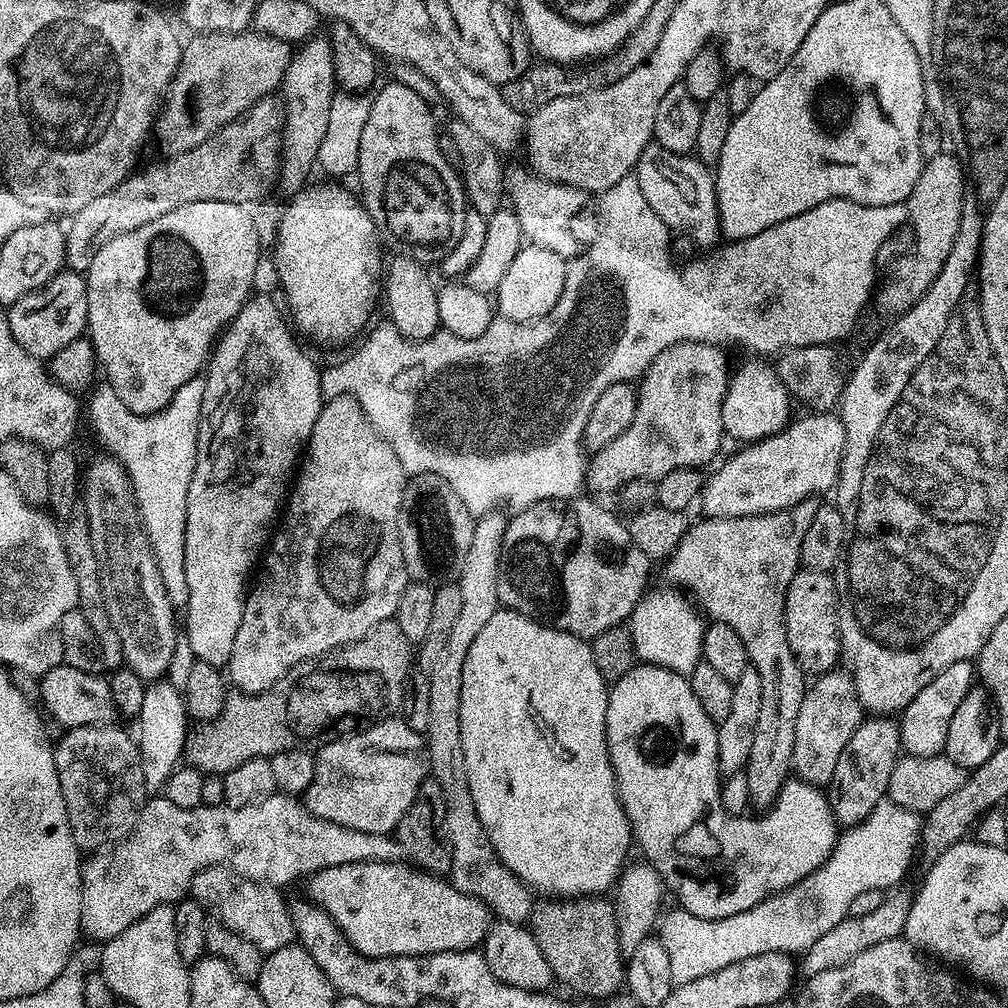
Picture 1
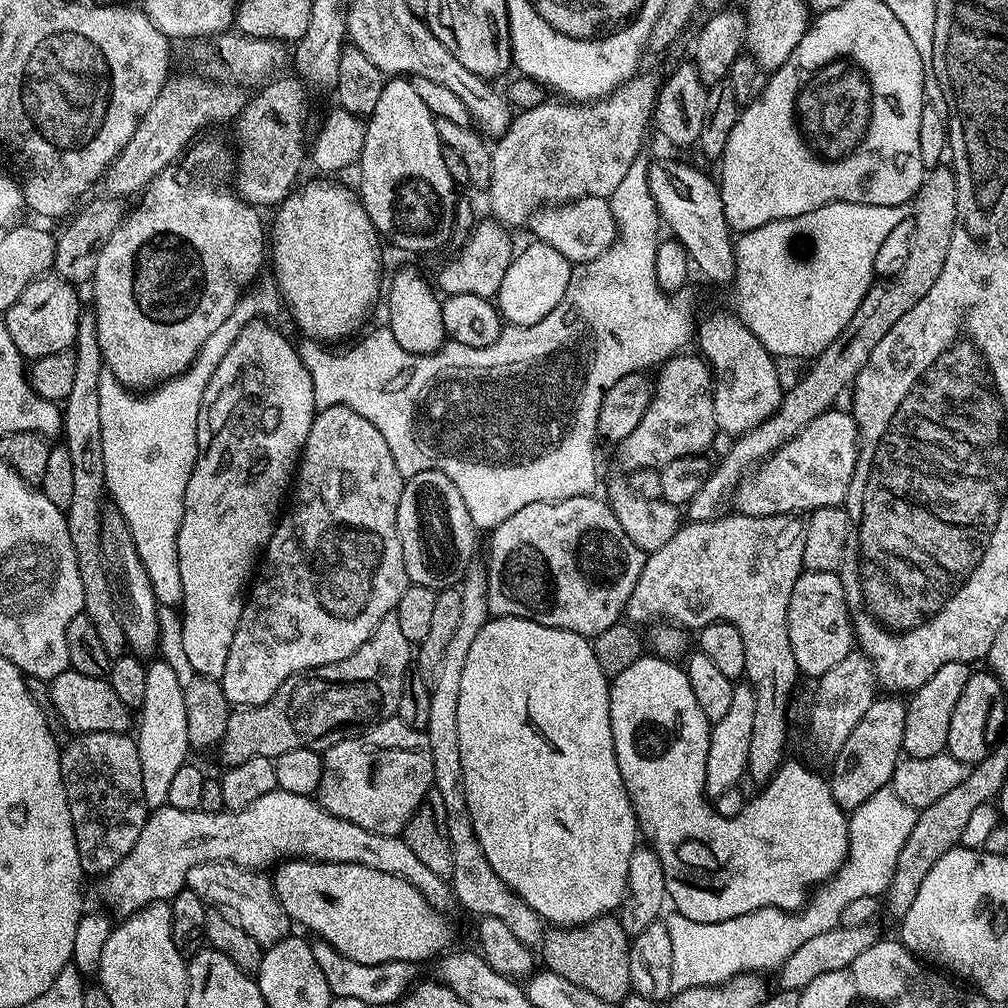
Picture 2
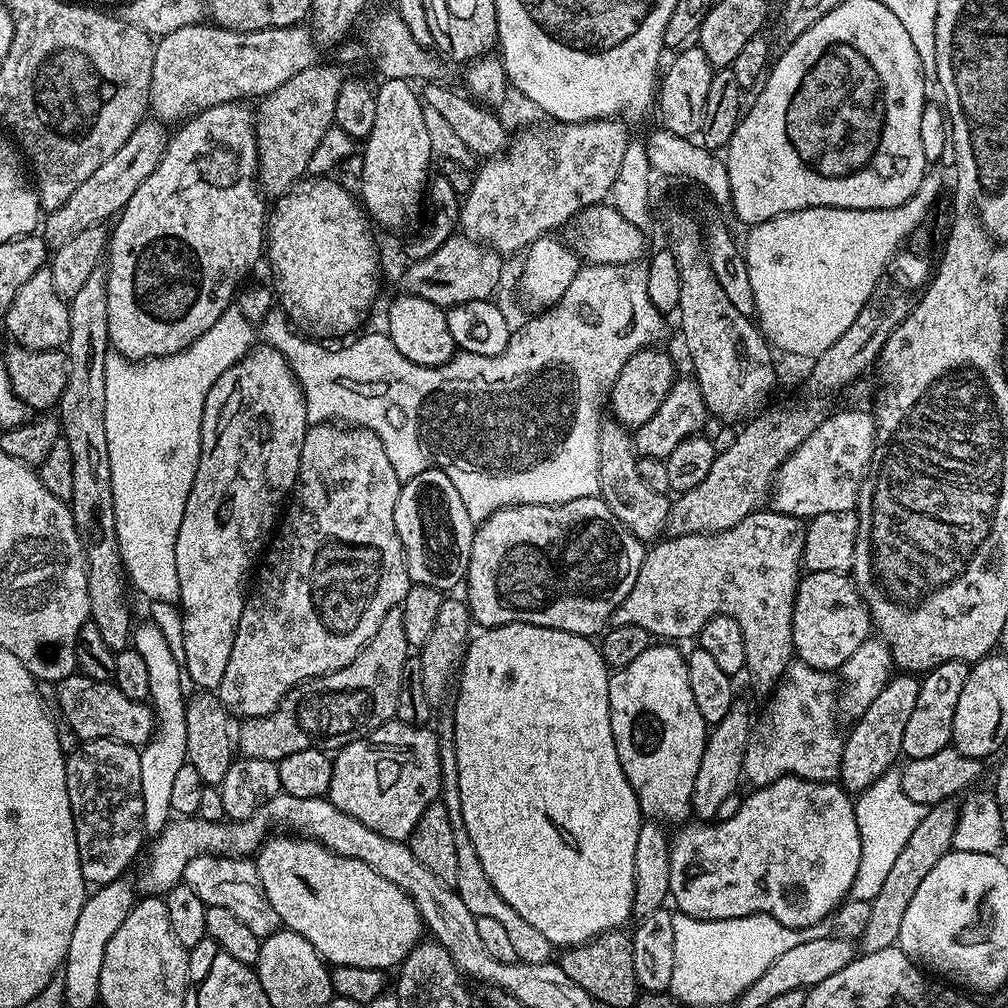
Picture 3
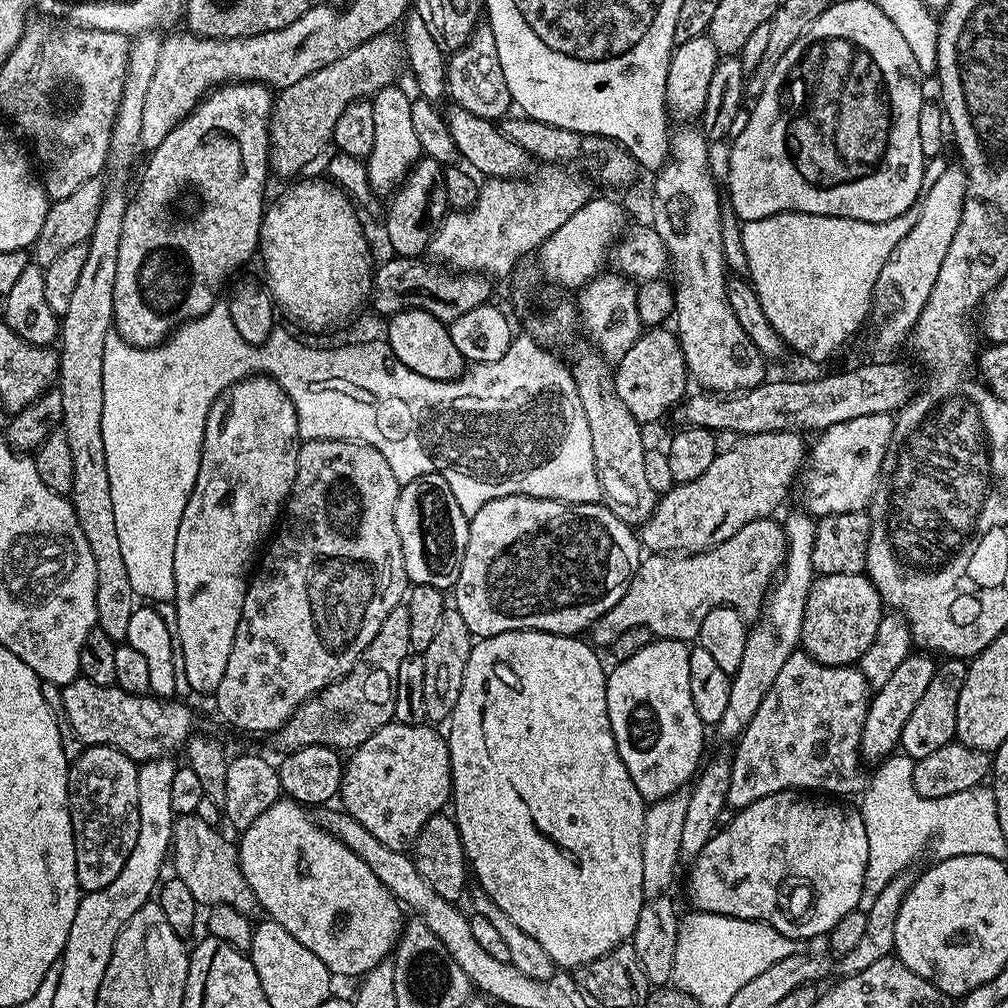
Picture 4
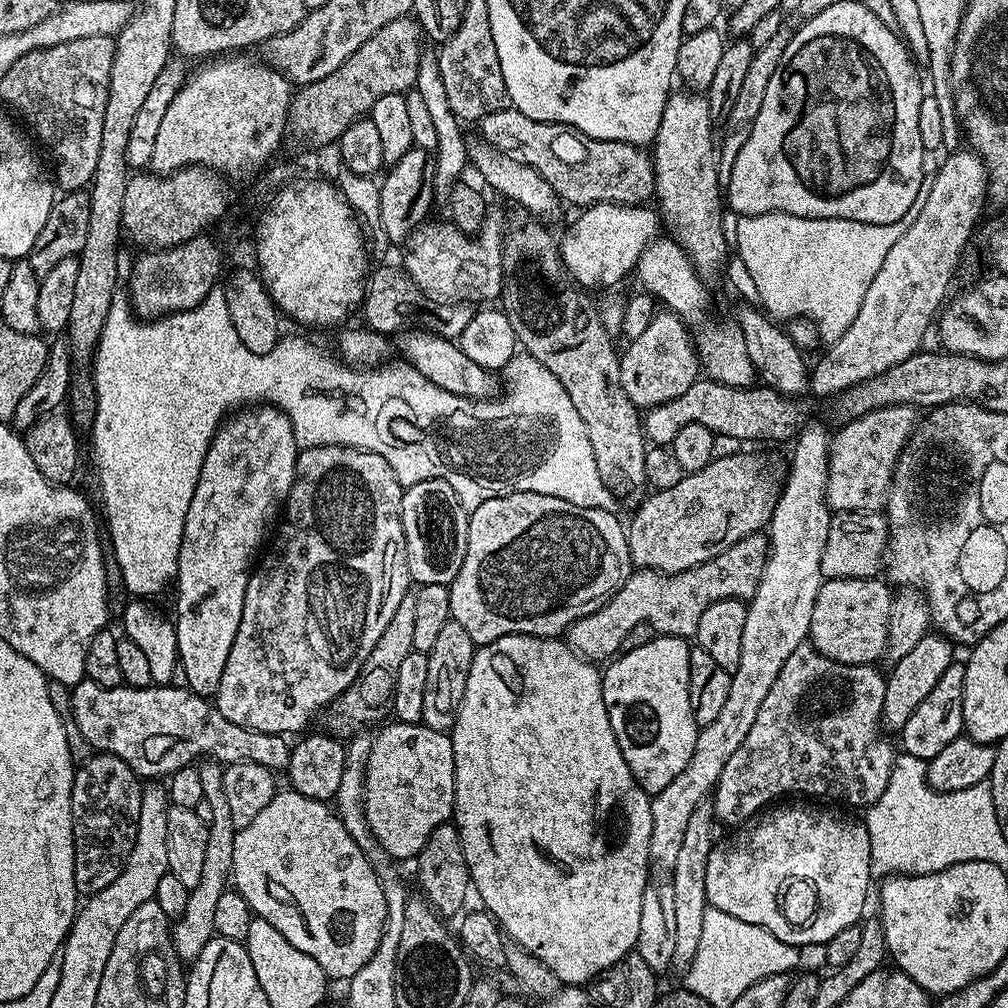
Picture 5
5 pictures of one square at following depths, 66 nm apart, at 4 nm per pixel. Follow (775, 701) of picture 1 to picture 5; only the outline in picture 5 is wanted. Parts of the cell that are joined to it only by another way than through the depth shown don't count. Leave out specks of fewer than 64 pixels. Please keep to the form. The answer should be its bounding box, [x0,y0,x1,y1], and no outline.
[566,534,768,662]

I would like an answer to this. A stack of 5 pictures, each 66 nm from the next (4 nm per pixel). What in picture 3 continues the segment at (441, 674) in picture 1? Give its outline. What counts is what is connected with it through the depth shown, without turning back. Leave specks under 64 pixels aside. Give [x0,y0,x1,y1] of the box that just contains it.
[434,715,554,964]

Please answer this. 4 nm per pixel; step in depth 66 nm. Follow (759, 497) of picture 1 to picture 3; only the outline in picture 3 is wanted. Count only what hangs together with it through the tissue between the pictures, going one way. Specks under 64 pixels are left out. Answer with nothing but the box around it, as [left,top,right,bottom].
[770,411,876,518]

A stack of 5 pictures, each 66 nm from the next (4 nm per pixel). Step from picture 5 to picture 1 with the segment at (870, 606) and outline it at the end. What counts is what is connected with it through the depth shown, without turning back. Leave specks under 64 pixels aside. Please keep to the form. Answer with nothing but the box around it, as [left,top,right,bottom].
[784,567,841,674]

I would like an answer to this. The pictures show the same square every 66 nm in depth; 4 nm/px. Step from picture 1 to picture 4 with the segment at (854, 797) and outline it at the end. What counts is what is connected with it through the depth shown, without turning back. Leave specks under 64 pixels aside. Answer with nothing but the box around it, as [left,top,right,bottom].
[860,650,937,762]

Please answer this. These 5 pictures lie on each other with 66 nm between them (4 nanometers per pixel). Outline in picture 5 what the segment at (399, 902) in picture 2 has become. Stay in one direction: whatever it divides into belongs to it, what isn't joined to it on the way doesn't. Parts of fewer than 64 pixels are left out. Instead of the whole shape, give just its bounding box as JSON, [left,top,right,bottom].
[231,790,386,982]

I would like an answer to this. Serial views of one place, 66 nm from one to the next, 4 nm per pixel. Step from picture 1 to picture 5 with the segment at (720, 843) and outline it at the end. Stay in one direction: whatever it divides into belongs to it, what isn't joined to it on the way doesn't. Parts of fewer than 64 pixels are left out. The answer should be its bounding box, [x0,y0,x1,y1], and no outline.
[602,634,874,946]

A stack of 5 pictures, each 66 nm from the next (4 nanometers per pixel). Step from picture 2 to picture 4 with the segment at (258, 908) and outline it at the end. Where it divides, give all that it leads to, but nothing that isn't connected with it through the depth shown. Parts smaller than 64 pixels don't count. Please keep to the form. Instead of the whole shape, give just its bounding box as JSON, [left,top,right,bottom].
[170,815,257,917]

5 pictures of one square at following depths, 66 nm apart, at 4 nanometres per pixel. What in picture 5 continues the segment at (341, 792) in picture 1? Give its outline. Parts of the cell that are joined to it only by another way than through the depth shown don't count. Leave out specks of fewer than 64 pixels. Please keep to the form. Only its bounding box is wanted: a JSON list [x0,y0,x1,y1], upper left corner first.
[364,722,456,862]

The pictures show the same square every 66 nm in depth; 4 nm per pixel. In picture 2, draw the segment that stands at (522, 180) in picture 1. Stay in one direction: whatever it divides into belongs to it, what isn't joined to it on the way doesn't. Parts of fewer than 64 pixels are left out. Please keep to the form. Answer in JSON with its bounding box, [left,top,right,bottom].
[530,196,617,266]

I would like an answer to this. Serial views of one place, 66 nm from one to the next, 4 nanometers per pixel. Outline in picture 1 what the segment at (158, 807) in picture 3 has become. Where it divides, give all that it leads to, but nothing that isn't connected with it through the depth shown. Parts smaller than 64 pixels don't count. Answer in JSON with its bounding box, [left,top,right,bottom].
[138,682,190,794]

